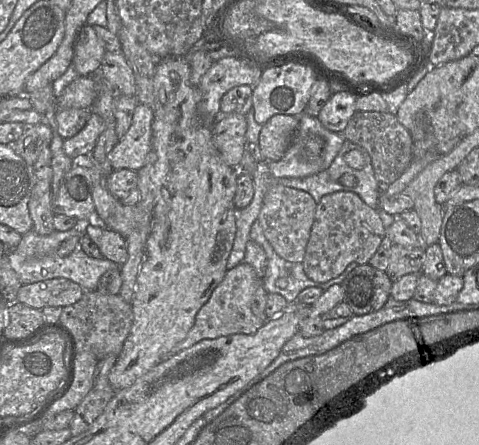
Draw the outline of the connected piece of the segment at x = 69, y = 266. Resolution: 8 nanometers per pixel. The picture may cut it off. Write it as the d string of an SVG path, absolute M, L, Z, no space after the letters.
M76 223L76 226L68 231L54 230L49 235L39 235L33 230L22 235L18 246L13 250L8 250L8 257L11 267L16 272L22 285L36 282L44 282L54 278L67 278L77 283L84 291L96 290L101 276L108 270L120 268L118 264L106 259L91 258L82 250L80 242L67 257L59 257L56 254L57 248L62 242L74 235L84 235L84 223Z

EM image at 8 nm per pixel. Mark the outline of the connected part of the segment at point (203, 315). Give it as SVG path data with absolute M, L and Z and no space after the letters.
M242 262L227 270L223 280L213 290L209 300L200 308L195 322L187 336L173 347L169 356L173 356L204 339L215 339L233 334L254 334L264 325L264 321L251 310L254 294L261 285L261 279L249 264Z

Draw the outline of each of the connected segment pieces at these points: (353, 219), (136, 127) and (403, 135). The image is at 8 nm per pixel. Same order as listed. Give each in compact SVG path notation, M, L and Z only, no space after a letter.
M338 191L317 203L310 238L302 262L306 276L315 282L327 282L341 275L351 263L368 264L387 235L378 210L366 204L354 192Z
M138 103L128 131L108 153L113 170L137 172L145 165L148 153L152 150L152 121L152 108Z
M356 111L343 131L346 140L363 147L371 158L376 178L382 186L395 182L413 160L411 133L389 112Z

